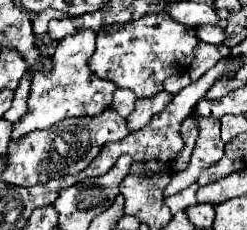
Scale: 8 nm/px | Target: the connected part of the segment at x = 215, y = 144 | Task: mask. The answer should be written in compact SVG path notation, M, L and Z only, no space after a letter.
M193 117L193 119L199 125L199 137L197 137L193 155L191 155L189 167L185 171L173 173L173 179L165 189L167 197L183 191L189 185L193 185L203 169L215 165L223 157L223 145L225 143L221 141L221 135L219 135L219 119L211 119L211 117L207 117L207 119Z

